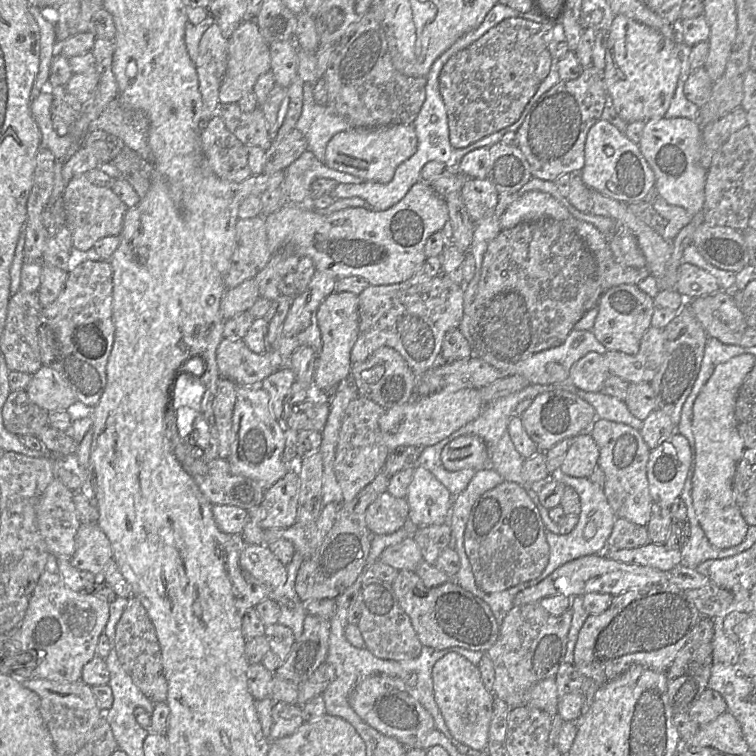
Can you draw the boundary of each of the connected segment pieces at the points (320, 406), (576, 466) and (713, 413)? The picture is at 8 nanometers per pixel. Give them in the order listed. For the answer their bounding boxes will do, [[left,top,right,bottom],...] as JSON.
[[283,390,329,432],[560,431,599,478],[692,354,755,549]]

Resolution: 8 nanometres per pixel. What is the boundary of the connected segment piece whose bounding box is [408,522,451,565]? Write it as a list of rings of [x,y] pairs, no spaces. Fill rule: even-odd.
[[[448,522],[440,525],[419,527],[412,536],[417,543],[423,559],[434,565],[439,553],[450,547],[451,529]]]

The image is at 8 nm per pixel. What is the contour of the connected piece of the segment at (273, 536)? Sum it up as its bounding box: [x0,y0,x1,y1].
[264,502,340,558]

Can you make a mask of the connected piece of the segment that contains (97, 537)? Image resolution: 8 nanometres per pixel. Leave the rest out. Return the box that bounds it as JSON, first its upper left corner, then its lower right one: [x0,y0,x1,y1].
[69,523,112,577]

